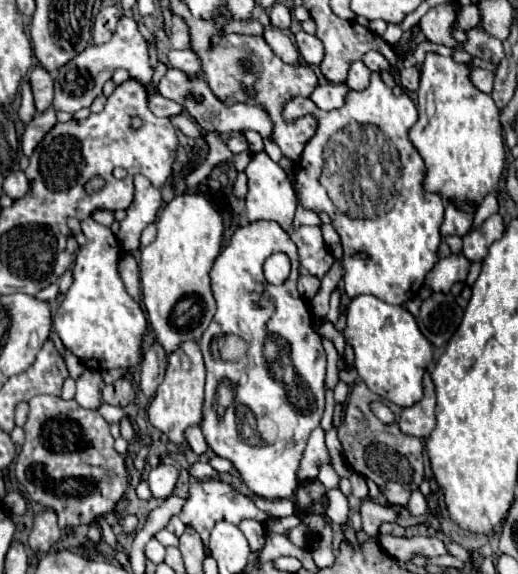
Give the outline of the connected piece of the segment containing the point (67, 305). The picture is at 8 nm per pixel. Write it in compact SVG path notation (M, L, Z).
M93 218L83 220L81 228L87 236L87 244L77 252L73 266L73 284L53 318L53 328L65 348L71 350L87 368L103 372L111 368L137 366L143 360L147 318L141 306L127 294L119 276L119 240L107 226L95 222Z

